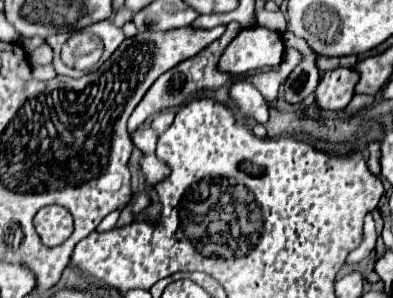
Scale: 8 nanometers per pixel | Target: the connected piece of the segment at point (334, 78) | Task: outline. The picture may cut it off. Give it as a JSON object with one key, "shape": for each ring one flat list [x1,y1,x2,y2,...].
{"shape":[[336,68,326,72,316,88,316,100,322,110,340,112,348,106,354,96,354,86,358,82,358,74,348,68]]}

